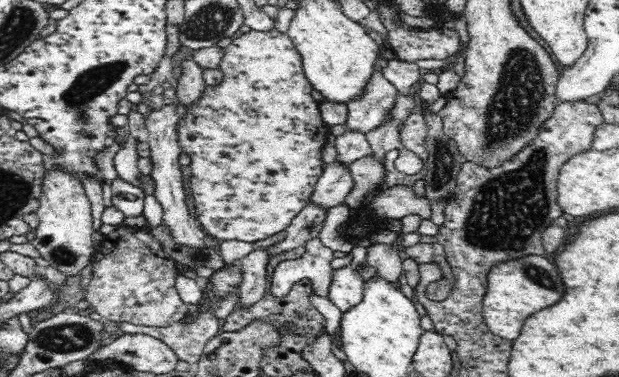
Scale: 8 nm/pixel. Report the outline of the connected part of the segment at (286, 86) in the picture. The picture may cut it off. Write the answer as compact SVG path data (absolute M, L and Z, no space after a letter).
M273 27L268 31L257 31L251 29L247 33L238 33L234 36L232 43L224 48L224 55L220 62L220 68L224 77L216 85L206 85L201 93L201 98L190 104L186 108L183 118L177 123L177 137L182 152L188 154L191 158L189 168L191 168L191 180L189 186L193 194L197 220L202 224L206 234L210 234L221 240L242 240L243 242L254 243L257 240L263 240L268 236L273 236L281 230L286 230L291 221L305 208L311 200L311 194L323 172L323 154L324 145L330 141L330 126L327 125L321 117L319 104L321 102L314 100L311 96L313 87L305 77L303 71L303 61L301 53L297 52L297 47L289 38L288 33L279 32Z

